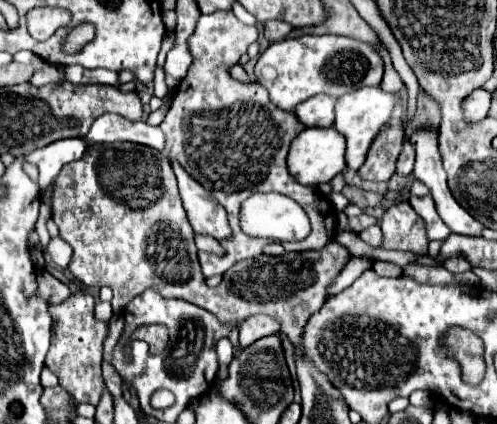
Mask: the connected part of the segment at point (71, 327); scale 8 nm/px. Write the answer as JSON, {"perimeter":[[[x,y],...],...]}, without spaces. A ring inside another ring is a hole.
{"perimeter":[[[75,292],[65,302],[51,308],[51,348],[45,358],[45,366],[53,370],[59,378],[59,384],[69,390],[75,402],[89,402],[93,406],[99,404],[105,380],[101,376],[101,358],[103,358],[103,342],[109,334],[109,324],[101,322],[93,314],[95,300],[91,294]]]}

